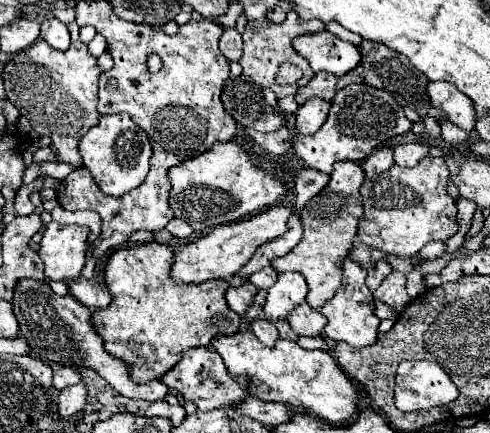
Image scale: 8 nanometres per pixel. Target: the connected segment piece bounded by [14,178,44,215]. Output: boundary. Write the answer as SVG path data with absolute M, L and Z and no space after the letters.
M37 178L34 182L24 185L20 191L16 191L16 203L14 203L14 209L18 215L28 215L34 211L34 205L30 203L30 193L36 189L36 191L42 188L44 178Z

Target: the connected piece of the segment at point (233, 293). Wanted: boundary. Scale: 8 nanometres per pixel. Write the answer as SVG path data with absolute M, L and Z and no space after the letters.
M246 283L242 287L230 287L226 293L226 301L232 311L236 311L238 315L244 315L254 305L256 291L258 289L252 287L252 283Z

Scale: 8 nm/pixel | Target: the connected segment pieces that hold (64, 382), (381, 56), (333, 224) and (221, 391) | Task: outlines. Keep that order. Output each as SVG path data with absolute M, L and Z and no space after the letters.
M54 365L54 385L56 389L66 389L70 385L76 385L82 381L80 371L70 369L68 366Z
M362 41L358 45L358 51L362 53L362 61L358 63L358 67L354 67L352 71L348 71L346 75L334 75L334 77L326 77L322 83L320 79L316 77L316 81L308 83L304 87L304 93L302 93L302 99L308 99L310 95L320 95L324 97L326 101L330 101L334 97L334 91L346 87L348 83L366 83L366 85L372 85L372 87L378 87L378 89L384 89L388 91L390 95L394 95L398 99L400 105L404 107L412 107L414 111L418 111L420 115L430 115L434 119L440 119L444 117L444 113L432 109L428 103L428 95L426 95L426 75L420 73L416 67L410 65L408 57L400 55L398 51L386 47L386 45L378 45L378 43L372 43L372 41Z
M340 161L334 165L328 185L308 201L302 221L304 221L304 241L296 245L288 255L272 259L272 267L282 271L298 271L304 275L308 283L306 302L314 309L320 310L324 301L330 301L336 289L342 285L342 263L350 249L354 247L354 239L358 235L358 225L364 217L362 209L362 195L360 185L364 183L366 175L358 163Z
M208 347L188 349L184 353L182 361L176 367L172 367L172 371L164 373L160 377L160 381L166 387L176 389L186 401L192 401L200 411L228 407L228 405L234 405L234 403L246 399L246 395L248 395L248 385L244 385L244 381L232 381L232 377L228 377L222 357L218 353L212 353L212 349L208 349Z

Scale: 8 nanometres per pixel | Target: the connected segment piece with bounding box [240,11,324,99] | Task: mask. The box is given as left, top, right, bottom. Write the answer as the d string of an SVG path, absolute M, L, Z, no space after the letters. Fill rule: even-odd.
M290 11L290 13L286 15L284 23L272 23L272 21L268 21L268 19L248 21L248 23L246 23L246 29L244 29L244 33L242 33L242 39L244 39L244 55L240 57L242 71L244 71L248 77L252 77L258 85L262 85L262 87L266 87L266 89L272 89L278 99L282 99L282 97L286 97L286 95L294 96L298 87L306 85L306 83L312 79L314 71L310 69L308 63L304 63L304 57L300 57L300 55L294 51L292 39L294 39L296 35L314 33L314 31L322 31L322 29L324 29L324 23L322 23L320 19L302 21L296 11ZM284 61L286 61L286 63L294 63L296 67L302 69L304 75L302 75L300 81L296 81L296 83L292 83L292 85L278 85L278 83L276 83L278 69L280 69L280 65L282 65Z

